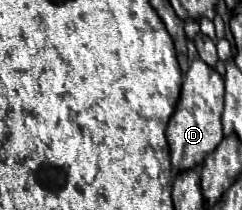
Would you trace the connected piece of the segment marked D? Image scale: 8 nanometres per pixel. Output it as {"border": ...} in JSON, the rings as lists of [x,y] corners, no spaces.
{"border":[[[195,58],[183,76],[179,102],[167,124],[167,142],[171,148],[171,162],[175,172],[193,168],[197,162],[203,162],[205,156],[223,140],[221,132],[223,94],[225,94],[223,78],[217,74],[217,70],[205,64],[201,58]]]}

